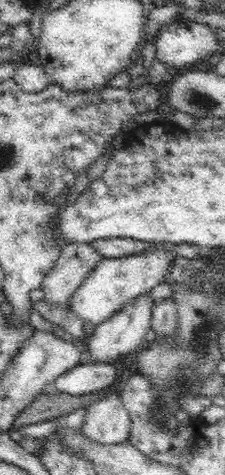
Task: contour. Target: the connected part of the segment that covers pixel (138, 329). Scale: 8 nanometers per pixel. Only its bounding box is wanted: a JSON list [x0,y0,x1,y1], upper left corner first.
[82,294,155,364]

